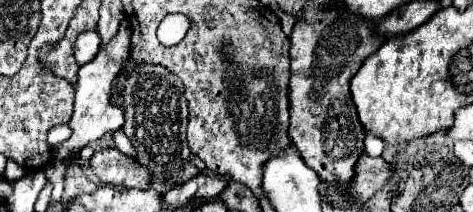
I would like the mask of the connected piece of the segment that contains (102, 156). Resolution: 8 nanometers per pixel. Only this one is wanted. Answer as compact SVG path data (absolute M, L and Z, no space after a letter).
M103 149L91 157L91 171L107 185L149 189L153 175L141 167L137 161L123 155L119 149Z

